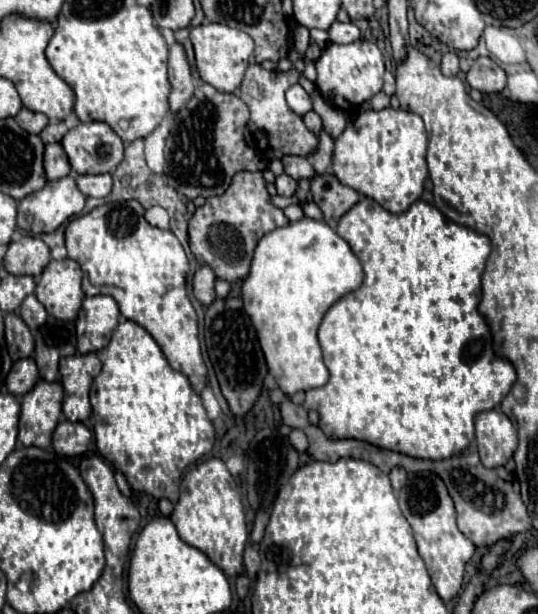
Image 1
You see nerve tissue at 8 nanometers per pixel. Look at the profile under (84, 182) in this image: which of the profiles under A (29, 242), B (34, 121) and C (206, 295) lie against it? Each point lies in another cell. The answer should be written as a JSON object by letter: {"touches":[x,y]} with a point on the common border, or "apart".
{"A":"apart","B":"apart","C":"apart"}

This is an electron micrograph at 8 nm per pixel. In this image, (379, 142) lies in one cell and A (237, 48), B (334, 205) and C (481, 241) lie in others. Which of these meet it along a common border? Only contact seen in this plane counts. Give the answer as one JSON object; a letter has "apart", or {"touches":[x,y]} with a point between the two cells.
{"A":"apart","B":{"touches":[343,183]},"C":{"touches":[387,209]}}

